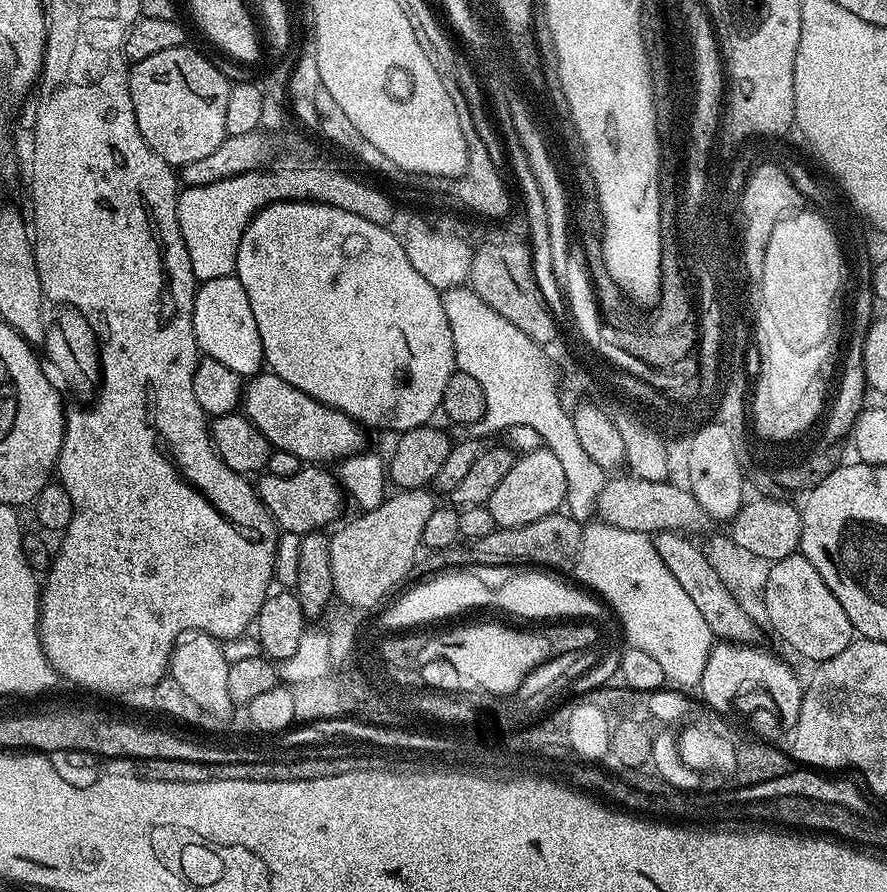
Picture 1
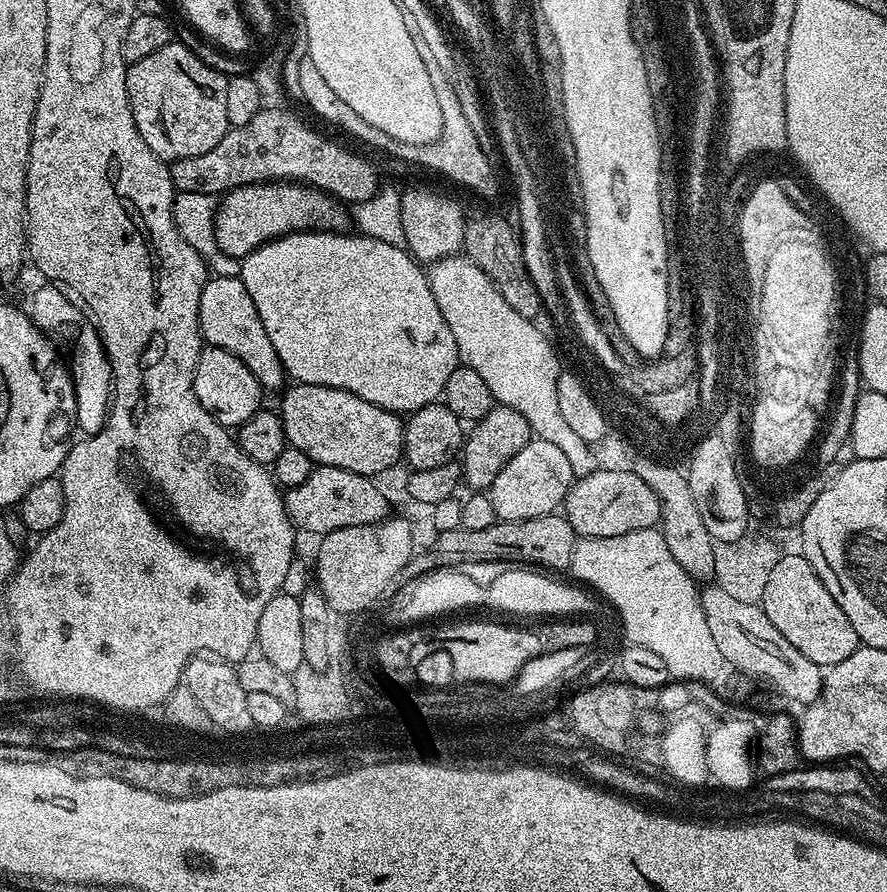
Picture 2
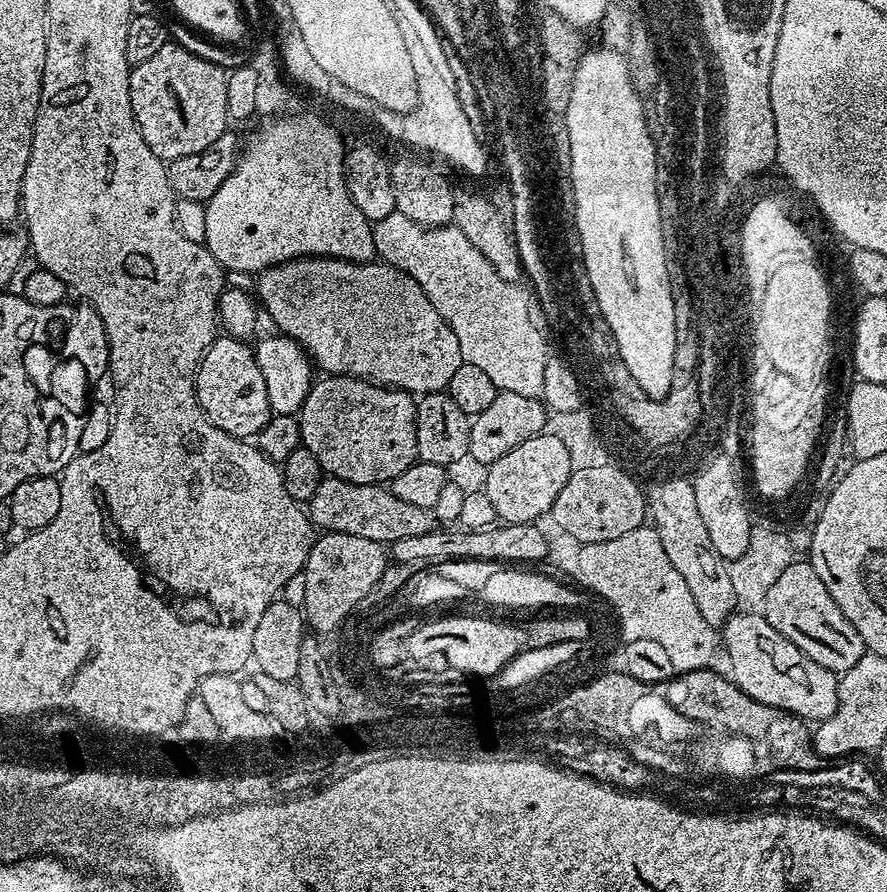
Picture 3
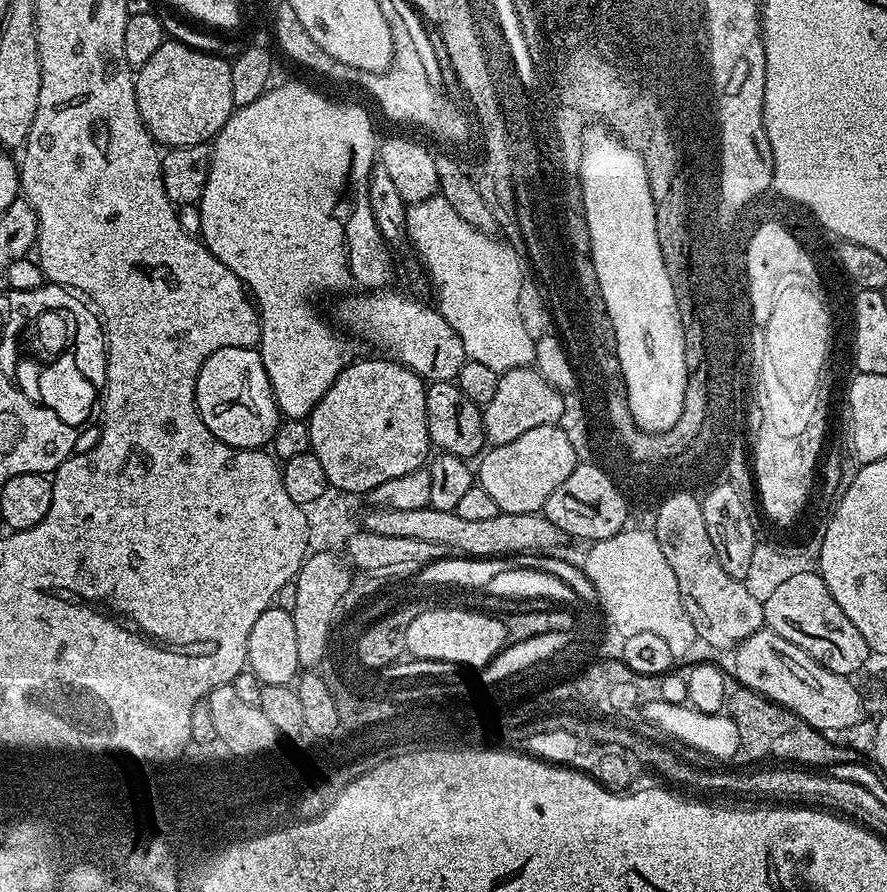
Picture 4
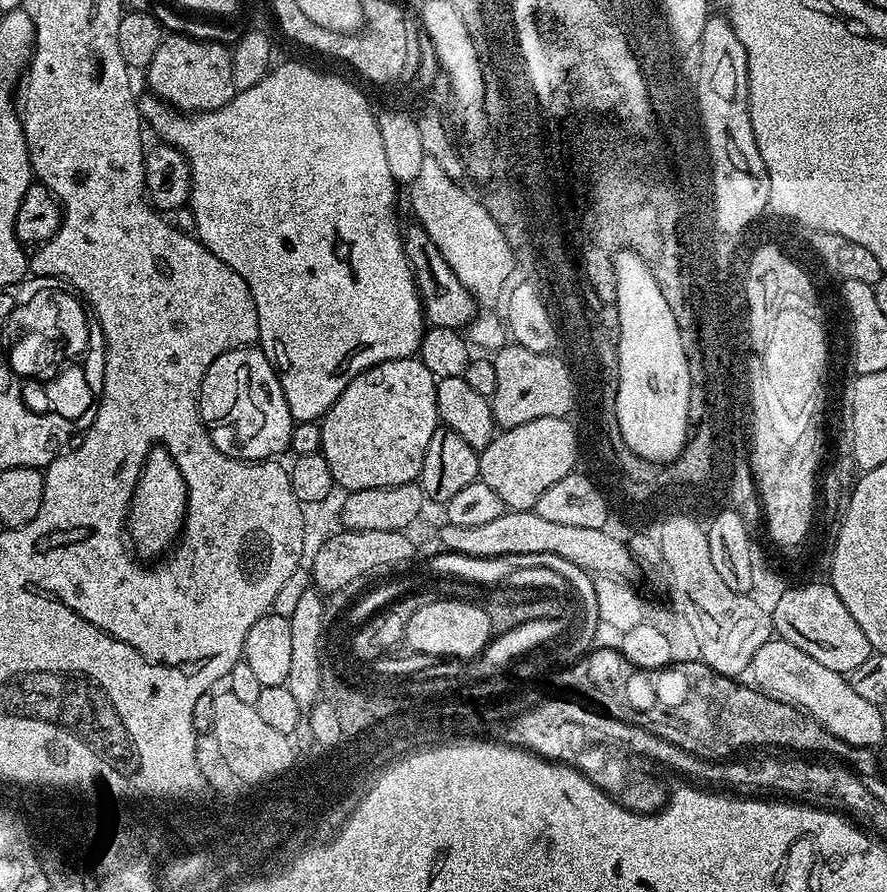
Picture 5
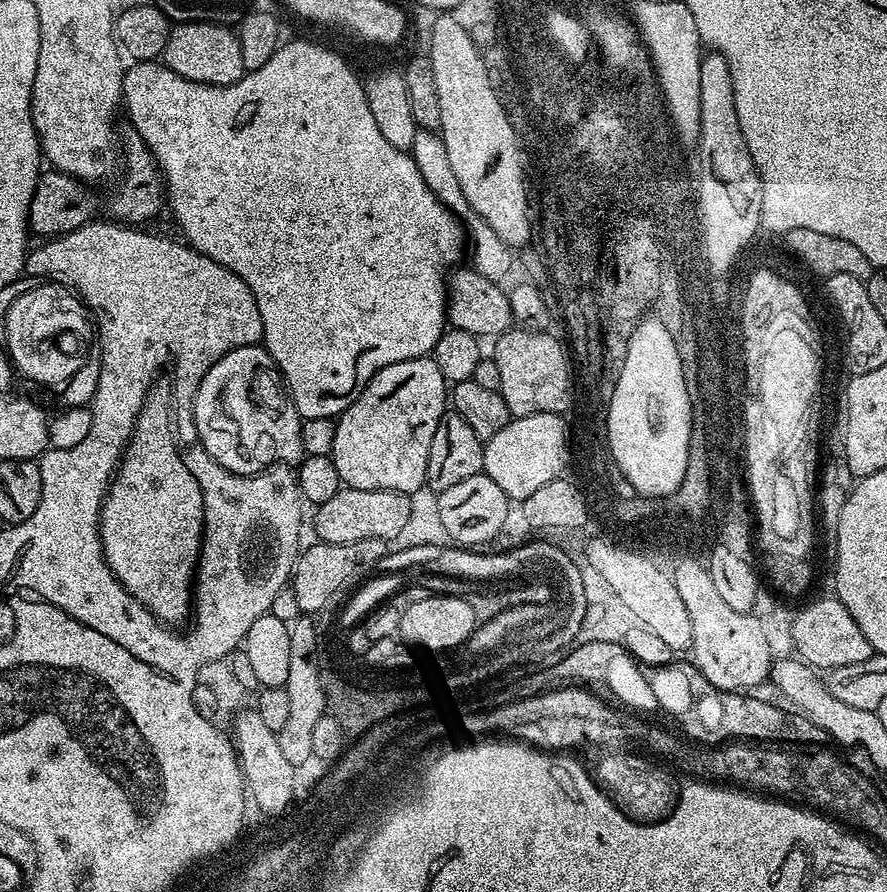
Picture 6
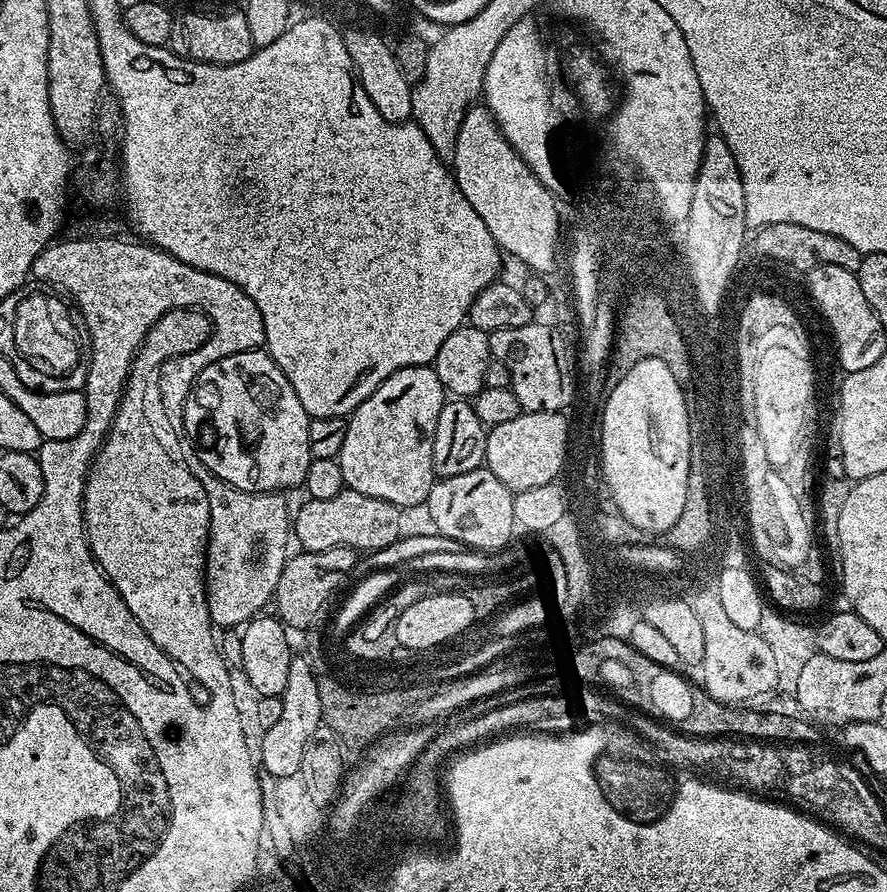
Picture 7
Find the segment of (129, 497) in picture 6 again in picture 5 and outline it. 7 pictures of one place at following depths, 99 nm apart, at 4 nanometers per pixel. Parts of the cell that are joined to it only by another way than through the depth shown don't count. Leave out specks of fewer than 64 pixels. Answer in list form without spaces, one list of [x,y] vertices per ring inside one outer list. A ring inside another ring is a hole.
[[[157,446],[146,458],[142,474],[132,495],[132,505],[126,517],[126,536],[135,555],[160,556],[179,541],[184,530],[184,516],[188,512],[188,487],[167,448]]]

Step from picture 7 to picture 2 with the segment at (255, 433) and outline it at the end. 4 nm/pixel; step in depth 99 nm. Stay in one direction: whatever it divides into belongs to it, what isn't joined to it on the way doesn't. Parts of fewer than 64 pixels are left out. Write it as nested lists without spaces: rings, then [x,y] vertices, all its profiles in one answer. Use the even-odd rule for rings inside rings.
[[[211,346],[201,347],[198,366],[194,370],[194,394],[198,394],[198,402],[223,428],[235,430],[245,424],[256,412],[261,411],[260,395],[262,389],[258,378],[234,354],[221,348]]]

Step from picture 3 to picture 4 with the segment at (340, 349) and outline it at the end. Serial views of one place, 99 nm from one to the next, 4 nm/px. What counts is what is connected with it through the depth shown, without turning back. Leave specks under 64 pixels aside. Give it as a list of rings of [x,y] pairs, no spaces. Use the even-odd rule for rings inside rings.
[[[372,290],[367,294],[348,294],[343,297],[340,304],[340,320],[356,336],[361,336],[364,340],[369,340],[372,344],[377,344],[380,348],[385,348],[389,357],[395,358],[399,363],[405,364],[412,372],[417,372],[420,379],[425,382],[433,380],[455,381],[458,370],[465,362],[464,347],[462,338],[442,318],[442,314],[435,307],[427,308],[424,304],[419,304],[411,295],[403,296],[400,292],[388,292],[389,290]]]

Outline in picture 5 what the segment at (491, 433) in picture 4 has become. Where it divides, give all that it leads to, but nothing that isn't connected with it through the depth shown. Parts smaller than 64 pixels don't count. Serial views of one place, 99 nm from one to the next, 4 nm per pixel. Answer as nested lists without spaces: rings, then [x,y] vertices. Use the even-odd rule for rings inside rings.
[[[515,342],[505,343],[503,348],[495,349],[491,357],[494,366],[495,385],[491,396],[492,413],[501,429],[522,426],[522,422],[534,422],[534,418],[567,417],[568,411],[576,404],[576,384],[572,372],[552,352],[526,350],[526,346]]]

